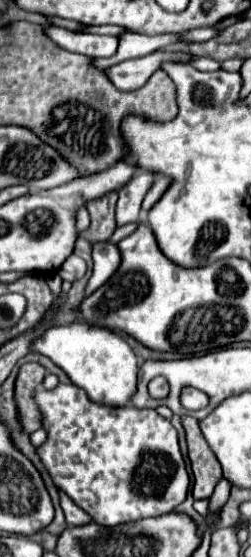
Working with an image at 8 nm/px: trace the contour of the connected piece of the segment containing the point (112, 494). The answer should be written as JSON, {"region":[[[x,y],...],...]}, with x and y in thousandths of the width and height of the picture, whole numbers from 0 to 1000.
{"region":[[[283,688],[235,691],[211,702],[155,695],[139,702],[139,720],[171,741],[171,770],[195,777],[147,813],[203,849],[211,867],[267,885],[307,910],[347,917],[378,939],[466,946],[578,928],[633,928],[689,921],[737,899],[753,882],[753,849],[713,810],[705,774],[665,752],[625,745],[618,734],[394,727],[363,720],[331,698]]]}

